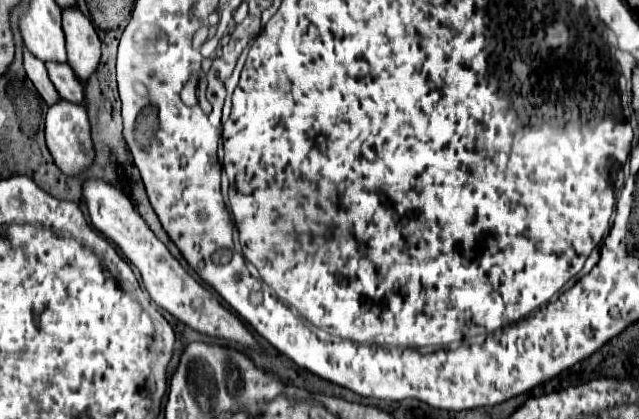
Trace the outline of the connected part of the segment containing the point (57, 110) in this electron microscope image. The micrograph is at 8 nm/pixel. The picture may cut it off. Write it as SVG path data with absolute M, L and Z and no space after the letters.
M60 100L58 104L50 106L46 114L46 144L62 174L78 176L84 170L88 170L94 164L96 152L90 138L90 120L86 108L80 104L72 104L68 100Z

